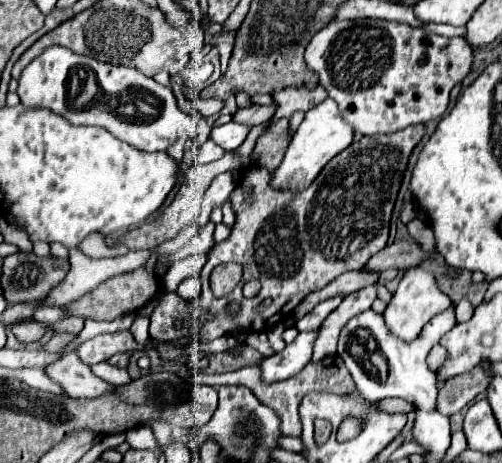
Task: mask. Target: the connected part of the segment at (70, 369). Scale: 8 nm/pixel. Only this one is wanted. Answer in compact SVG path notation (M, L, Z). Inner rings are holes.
M67 353L59 361L47 365L45 375L61 385L61 389L69 397L97 397L107 391L113 391L113 385L105 383L103 379L95 377L91 367L81 363L75 353Z

